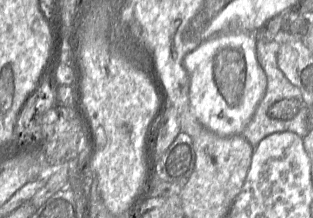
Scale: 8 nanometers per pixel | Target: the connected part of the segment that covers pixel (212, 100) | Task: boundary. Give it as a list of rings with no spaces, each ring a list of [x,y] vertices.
[[[231,32],[206,40],[186,54],[183,66],[190,78],[189,101],[191,112],[208,130],[222,137],[242,134],[265,95],[267,77],[256,56],[257,40],[253,33]]]

